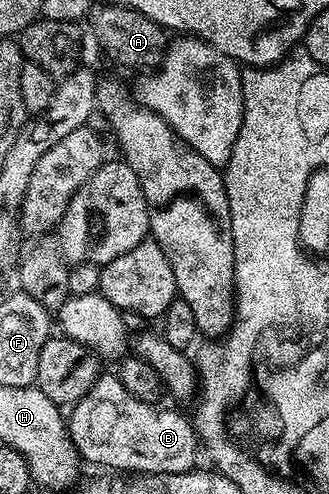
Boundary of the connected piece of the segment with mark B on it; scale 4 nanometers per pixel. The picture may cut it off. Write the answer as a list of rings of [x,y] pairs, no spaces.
[[[100,374],[97,383],[70,408],[67,422],[71,442],[84,462],[109,467],[111,471],[121,469],[140,475],[190,472],[199,452],[192,420],[171,409],[155,408],[129,394],[116,374]]]

